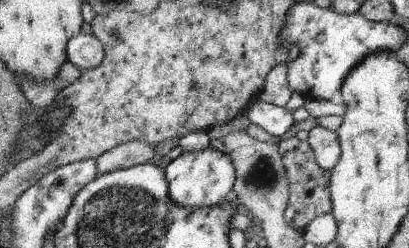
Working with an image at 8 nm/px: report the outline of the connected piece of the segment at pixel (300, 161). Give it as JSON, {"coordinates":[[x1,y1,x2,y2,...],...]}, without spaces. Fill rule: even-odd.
{"coordinates":[[293,132,283,137,278,144,289,183,289,200,284,212,285,219,290,227,302,231,315,217,332,213,333,205,329,192,331,170,323,170,316,163,309,143,298,139]]}

